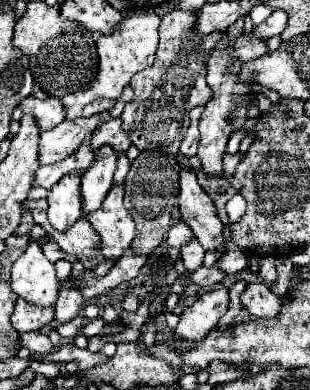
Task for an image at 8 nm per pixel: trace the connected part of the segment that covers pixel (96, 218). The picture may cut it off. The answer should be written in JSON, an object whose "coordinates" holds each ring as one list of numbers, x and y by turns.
{"coordinates":[[113,187,101,205,101,211,89,215,89,223,101,237,101,255,117,261,135,237,135,223,123,205,123,187]]}

